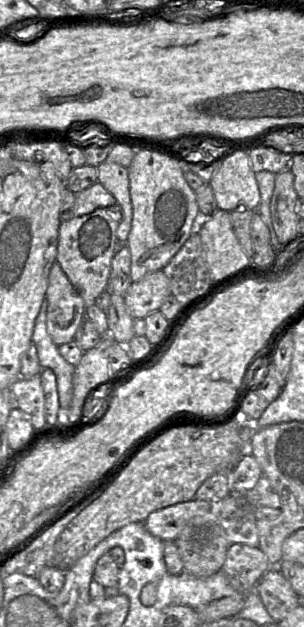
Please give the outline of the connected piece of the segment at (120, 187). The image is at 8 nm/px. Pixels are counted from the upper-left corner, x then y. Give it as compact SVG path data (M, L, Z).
M104 161L96 168L98 182L114 196L121 208L122 217L116 232L117 239L127 241L133 217L128 169L110 161Z

